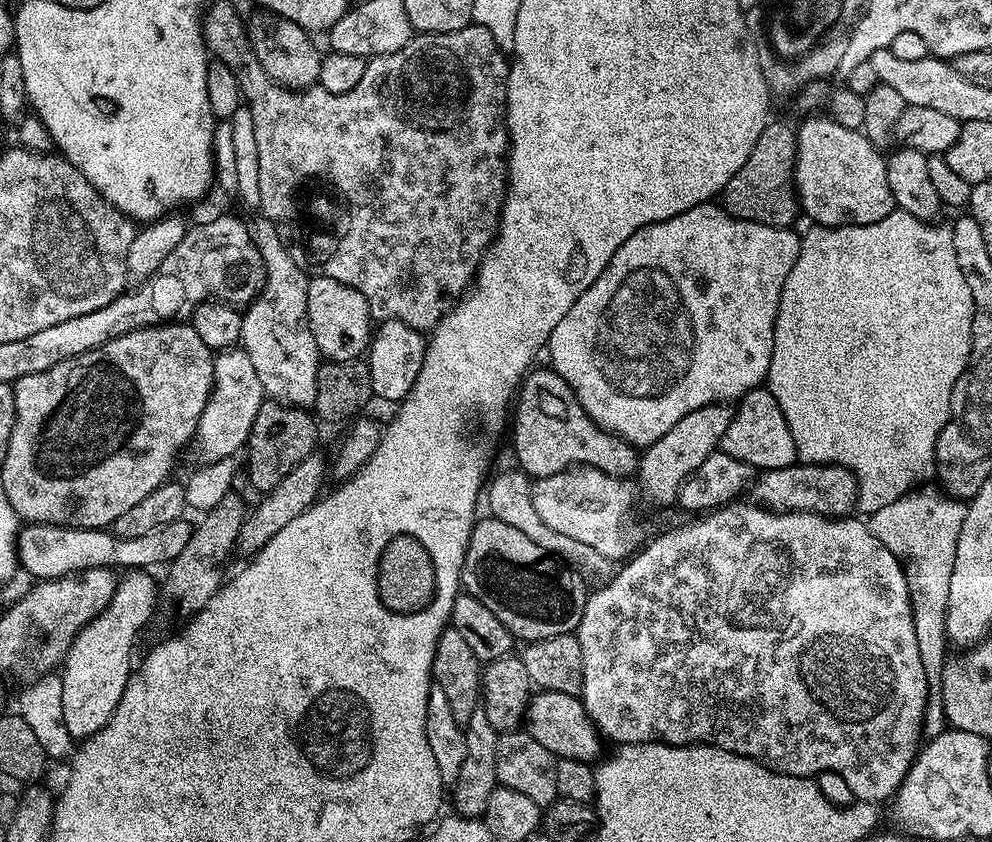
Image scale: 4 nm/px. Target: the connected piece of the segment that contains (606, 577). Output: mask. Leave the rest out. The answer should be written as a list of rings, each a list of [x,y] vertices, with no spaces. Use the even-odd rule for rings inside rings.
[[[513,470],[513,472],[500,472],[496,477],[494,476],[491,477],[486,488],[487,511],[491,516],[506,522],[506,526],[514,526],[514,530],[526,534],[526,538],[531,538],[547,552],[560,557],[568,567],[573,568],[583,578],[585,584],[603,586],[611,582],[614,575],[613,560],[604,557],[603,554],[598,554],[598,550],[586,546],[586,542],[578,542],[575,538],[569,538],[567,534],[558,534],[558,530],[554,530],[551,526],[546,526],[546,522],[542,522],[538,510],[534,510],[533,481],[528,473]]]

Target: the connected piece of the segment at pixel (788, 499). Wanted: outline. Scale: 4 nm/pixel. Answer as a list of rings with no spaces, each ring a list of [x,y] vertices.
[[[792,464],[789,468],[765,471],[751,485],[751,499],[774,512],[813,512],[819,516],[844,518],[856,508],[856,479],[837,464]]]

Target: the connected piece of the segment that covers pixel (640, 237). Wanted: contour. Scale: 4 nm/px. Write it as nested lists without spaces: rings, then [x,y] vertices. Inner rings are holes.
[[[709,202],[699,204],[674,218],[666,218],[662,222],[654,222],[626,238],[622,246],[610,258],[606,270],[598,274],[591,286],[566,310],[566,318],[554,326],[546,345],[546,356],[549,356],[550,367],[559,374],[574,390],[582,410],[586,410],[588,417],[613,436],[621,436],[628,444],[637,450],[648,448],[662,434],[674,426],[674,422],[686,418],[690,410],[698,410],[702,406],[711,404],[728,404],[739,401],[752,388],[759,388],[767,381],[770,370],[770,358],[774,350],[774,326],[778,314],[778,302],[782,298],[782,286],[786,286],[786,278],[790,270],[794,270],[794,262],[798,258],[800,236],[792,233],[791,227],[775,228],[769,224],[759,224],[749,220],[739,220],[722,207],[719,203]]]

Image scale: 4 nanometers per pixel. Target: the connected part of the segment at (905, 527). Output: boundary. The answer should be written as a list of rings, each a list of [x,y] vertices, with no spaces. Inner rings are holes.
[[[921,486],[907,492],[898,502],[890,502],[890,506],[882,506],[882,510],[874,510],[867,517],[866,523],[870,534],[886,546],[898,559],[906,565],[908,578],[908,593],[912,603],[912,617],[914,618],[914,634],[918,637],[918,654],[922,657],[922,670],[928,679],[928,705],[924,707],[923,735],[928,738],[941,736],[946,731],[944,718],[944,703],[940,693],[940,675],[944,673],[944,666],[950,656],[948,631],[946,630],[946,610],[950,602],[950,574],[954,574],[954,550],[958,546],[958,534],[962,534],[962,522],[966,522],[967,503],[963,499],[949,496],[939,487]]]

